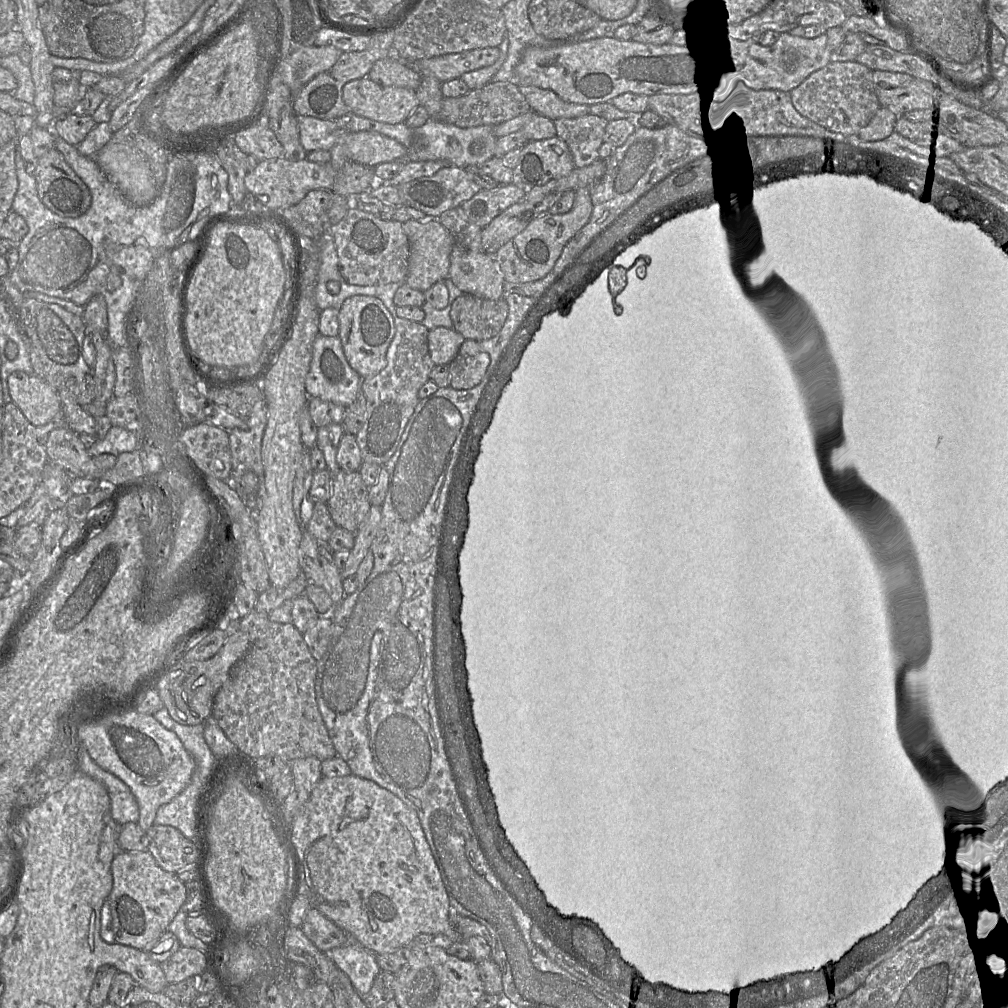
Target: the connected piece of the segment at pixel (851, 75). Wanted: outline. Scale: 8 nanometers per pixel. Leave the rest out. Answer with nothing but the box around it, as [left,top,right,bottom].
[789,60,881,134]

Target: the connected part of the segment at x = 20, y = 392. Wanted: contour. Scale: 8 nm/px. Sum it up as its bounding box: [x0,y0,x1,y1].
[7,371,61,426]

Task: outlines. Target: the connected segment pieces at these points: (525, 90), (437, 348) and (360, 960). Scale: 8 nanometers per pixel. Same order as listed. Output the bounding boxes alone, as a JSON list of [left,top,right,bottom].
[[518,86,590,120],[428,327,464,365],[324,936,381,999]]

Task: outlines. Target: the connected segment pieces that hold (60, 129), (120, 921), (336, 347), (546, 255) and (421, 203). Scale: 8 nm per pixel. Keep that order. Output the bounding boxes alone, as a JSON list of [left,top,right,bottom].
[[51,112,96,146],[108,851,186,950],[305,334,363,408],[493,188,593,283],[397,165,480,219]]

